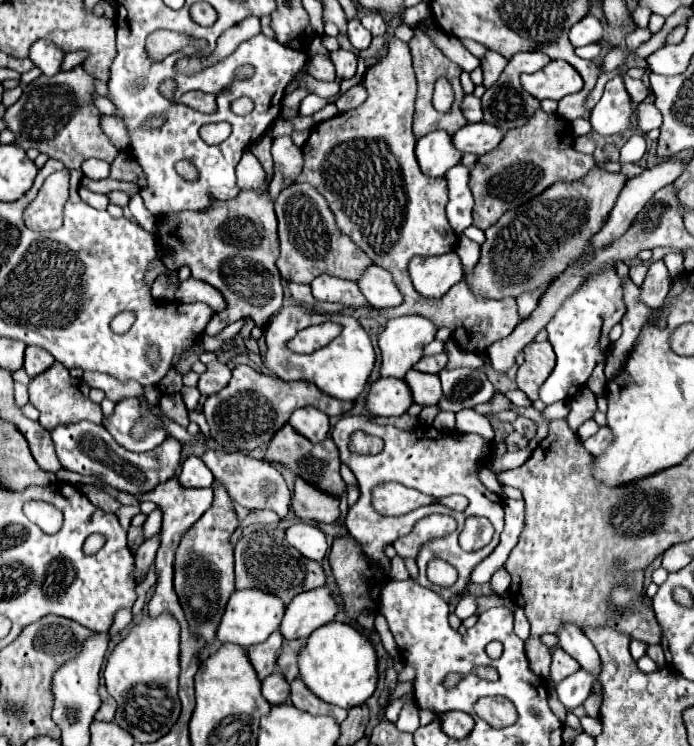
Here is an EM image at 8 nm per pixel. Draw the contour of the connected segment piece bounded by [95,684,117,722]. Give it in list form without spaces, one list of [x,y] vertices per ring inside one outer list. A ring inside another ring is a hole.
[[[103,684],[99,686],[99,694],[101,694],[103,704],[101,704],[101,708],[97,710],[97,714],[95,714],[95,720],[111,722],[113,716],[115,716],[115,708],[117,708],[117,704],[115,704],[115,700],[109,696],[109,692],[107,692],[107,688],[105,688]]]

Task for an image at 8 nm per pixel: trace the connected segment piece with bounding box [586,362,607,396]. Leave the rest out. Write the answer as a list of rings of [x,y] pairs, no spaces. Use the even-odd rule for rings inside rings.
[[[601,362],[599,366],[596,366],[587,381],[587,386],[589,386],[590,390],[598,396],[599,394],[602,394],[605,390],[605,385],[606,385],[606,378],[604,375],[604,368],[605,364]]]

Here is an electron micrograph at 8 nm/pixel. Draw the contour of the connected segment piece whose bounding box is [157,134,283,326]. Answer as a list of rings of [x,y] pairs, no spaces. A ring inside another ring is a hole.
[[[265,134],[255,142],[255,146],[257,158],[265,170],[267,190],[263,194],[241,190],[233,200],[215,202],[205,212],[181,212],[159,220],[157,242],[163,244],[165,250],[171,250],[171,256],[165,260],[167,268],[181,268],[187,264],[193,278],[211,284],[223,294],[229,322],[251,318],[257,326],[265,326],[283,304],[283,286],[275,266],[279,256],[279,238],[277,216],[269,196],[269,182],[273,180],[271,136]]]

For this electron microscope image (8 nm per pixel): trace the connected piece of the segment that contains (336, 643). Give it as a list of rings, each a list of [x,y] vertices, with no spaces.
[[[329,622],[305,640],[299,652],[299,678],[323,702],[349,710],[357,704],[365,704],[365,700],[375,692],[377,656],[371,642],[353,626]]]

